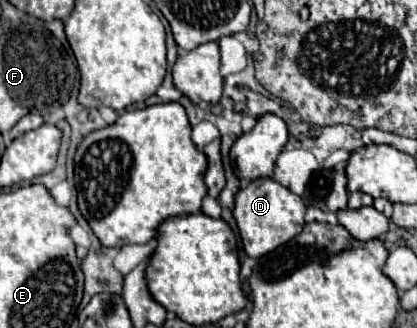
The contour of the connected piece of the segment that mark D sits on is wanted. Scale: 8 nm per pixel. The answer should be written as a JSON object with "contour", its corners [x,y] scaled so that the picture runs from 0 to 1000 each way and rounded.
{"contour":[[[621,543],[621,549],[607,549],[592,573],[568,585],[559,659],[568,671],[588,768],[607,787],[621,787],[655,768],[674,744],[693,738],[727,701],[731,616],[722,610],[722,598],[693,585],[655,543]]]}

